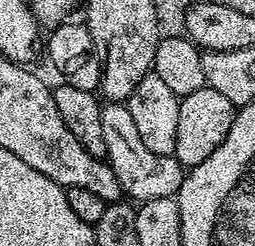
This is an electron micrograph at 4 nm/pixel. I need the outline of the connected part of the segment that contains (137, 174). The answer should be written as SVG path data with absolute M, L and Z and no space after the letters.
M103 103L100 123L104 133L107 164L119 179L122 191L129 199L141 202L177 195L183 184L185 168L174 156L154 154L144 146L125 103Z

